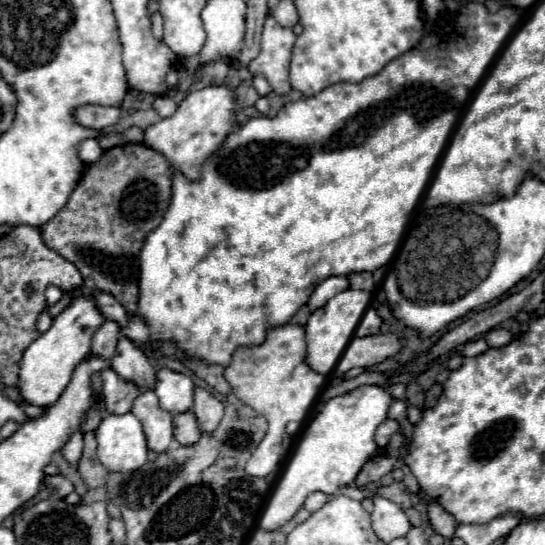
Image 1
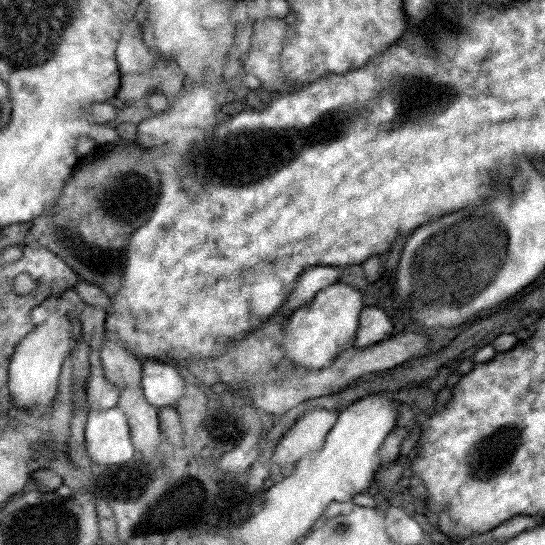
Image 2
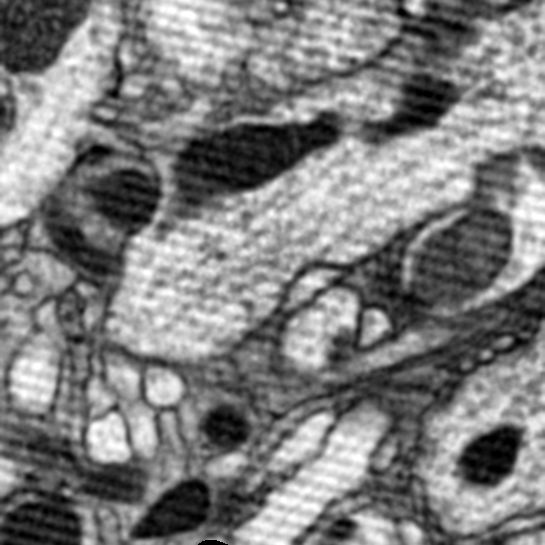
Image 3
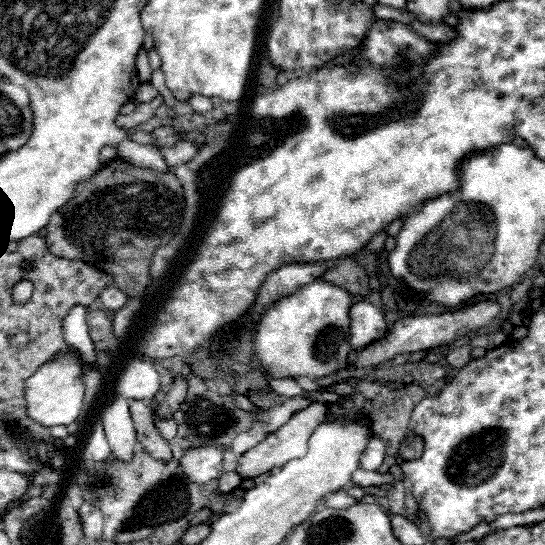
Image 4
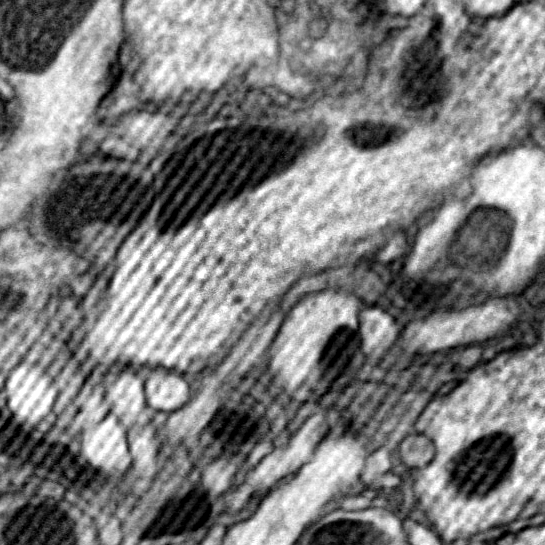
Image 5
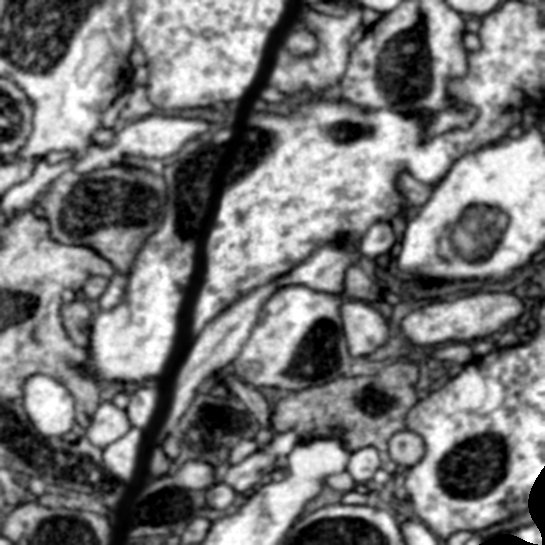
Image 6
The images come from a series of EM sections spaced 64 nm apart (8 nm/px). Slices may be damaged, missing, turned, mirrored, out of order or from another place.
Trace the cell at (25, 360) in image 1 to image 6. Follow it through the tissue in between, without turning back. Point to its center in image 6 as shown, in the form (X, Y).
(49, 405)

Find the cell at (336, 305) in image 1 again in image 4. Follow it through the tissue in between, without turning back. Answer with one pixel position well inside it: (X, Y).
(308, 338)

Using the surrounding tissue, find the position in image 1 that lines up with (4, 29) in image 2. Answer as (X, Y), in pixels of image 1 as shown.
(8, 32)

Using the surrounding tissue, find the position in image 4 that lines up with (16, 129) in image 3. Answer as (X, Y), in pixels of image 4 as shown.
(34, 136)

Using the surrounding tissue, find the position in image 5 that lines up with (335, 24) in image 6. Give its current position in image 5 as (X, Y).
(356, 32)

